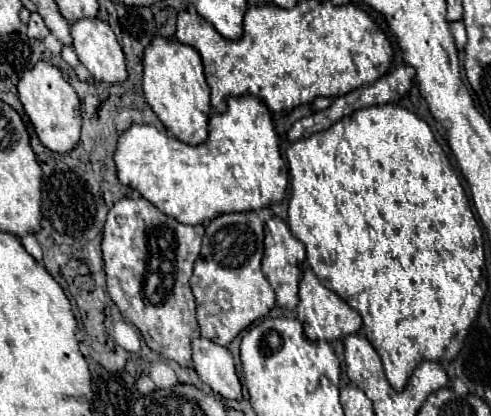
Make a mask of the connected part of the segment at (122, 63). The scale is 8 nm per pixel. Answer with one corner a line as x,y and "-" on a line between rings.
80,18
70,26
72,48
88,72
102,82
126,80
126,58
112,32
100,18

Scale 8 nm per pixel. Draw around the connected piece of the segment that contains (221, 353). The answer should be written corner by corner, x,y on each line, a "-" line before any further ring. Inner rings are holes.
204,336
194,338
192,340
192,364
200,380
206,382
216,394
220,394
226,400
242,398
242,384
236,374
234,358
224,346

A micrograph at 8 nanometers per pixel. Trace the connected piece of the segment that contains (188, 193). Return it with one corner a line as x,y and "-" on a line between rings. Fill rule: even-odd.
256,96
232,98
224,114
210,116
208,140
200,146
188,146
176,138
168,138
154,126
134,124
120,136
114,162
122,184
138,190
158,210
174,216
182,224
202,224
206,218
212,220
226,212
248,212
276,204
286,196
289,184
288,167
280,154
280,138
272,114

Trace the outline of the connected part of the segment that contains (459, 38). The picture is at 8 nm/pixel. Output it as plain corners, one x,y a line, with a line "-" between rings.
456,20
450,24
450,30
452,30
452,36
456,40
456,48
462,50
464,44
466,44
466,28
464,28
464,20

